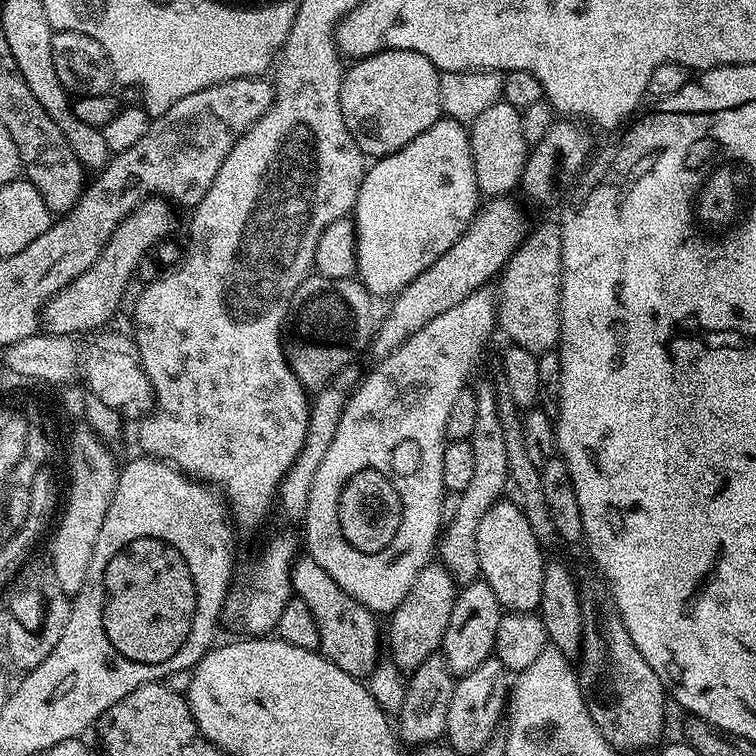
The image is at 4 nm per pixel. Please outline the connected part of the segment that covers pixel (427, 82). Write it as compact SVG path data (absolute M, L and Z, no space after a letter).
M390 50L375 52L373 56L357 59L352 69L343 73L340 82L340 105L342 118L365 157L379 158L389 156L402 146L406 146L418 134L430 130L434 122L441 119L440 78L441 71L430 62L430 58L422 58L422 54L410 50Z

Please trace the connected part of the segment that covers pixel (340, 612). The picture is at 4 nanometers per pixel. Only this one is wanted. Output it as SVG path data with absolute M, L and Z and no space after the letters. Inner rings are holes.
M307 554L301 555L292 565L292 591L295 599L306 602L306 606L310 606L310 614L314 614L314 622L318 624L320 655L327 658L334 666L338 666L338 670L346 670L346 674L357 678L371 677L372 671L382 660L380 656L382 628L381 625L380 628L376 625L377 613L362 606L354 598L350 598L350 594L346 594L346 590L342 590L342 586L338 586L338 582L334 582L334 578L330 578L330 574L326 574L326 570L322 570L322 566L318 566L318 562L314 562L314 558Z

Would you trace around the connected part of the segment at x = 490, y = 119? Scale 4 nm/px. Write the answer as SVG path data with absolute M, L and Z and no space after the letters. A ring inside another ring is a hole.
M502 98L472 120L468 137L474 158L474 174L481 193L488 198L515 193L530 151L526 138L522 138L520 109L510 106Z

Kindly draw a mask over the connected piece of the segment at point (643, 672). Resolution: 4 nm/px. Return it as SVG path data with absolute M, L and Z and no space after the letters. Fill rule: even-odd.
M591 575L592 576L586 577L585 580L581 579L578 584L580 589L582 618L584 619L582 646L580 647L580 654L578 657L578 675L580 677L580 689L584 695L584 701L586 702L586 710L590 710L590 718L594 718L594 726L598 726L598 730L602 730L602 738L606 738L606 742L610 742L610 746L616 749L617 753L624 754L624 752L636 752L639 748L650 747L651 744L657 743L656 745L659 745L661 743L660 735L664 732L664 696L666 700L664 683L658 678L658 674L654 674L654 670L650 670L650 662L646 662L646 658L642 658L642 654L638 654L638 646L634 646L634 638L630 638L630 630L626 630L626 626L620 617L620 612L616 609L611 587L609 587L599 575Z

